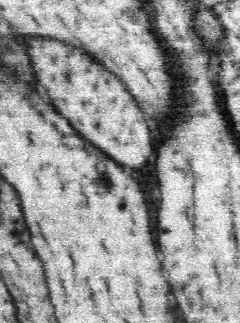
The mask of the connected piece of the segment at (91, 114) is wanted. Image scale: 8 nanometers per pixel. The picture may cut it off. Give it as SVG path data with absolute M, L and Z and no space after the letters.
M31 40L29 44L29 53L33 54L35 60L33 64L37 70L37 78L41 80L45 94L51 98L57 114L65 118L83 140L103 152L117 166L131 170L147 168L149 158L155 152L151 134L147 132L143 112L137 110L125 88L117 80L113 80L113 76L105 72L105 68L101 68L95 60L89 60L89 56L85 56L83 52L51 40Z

